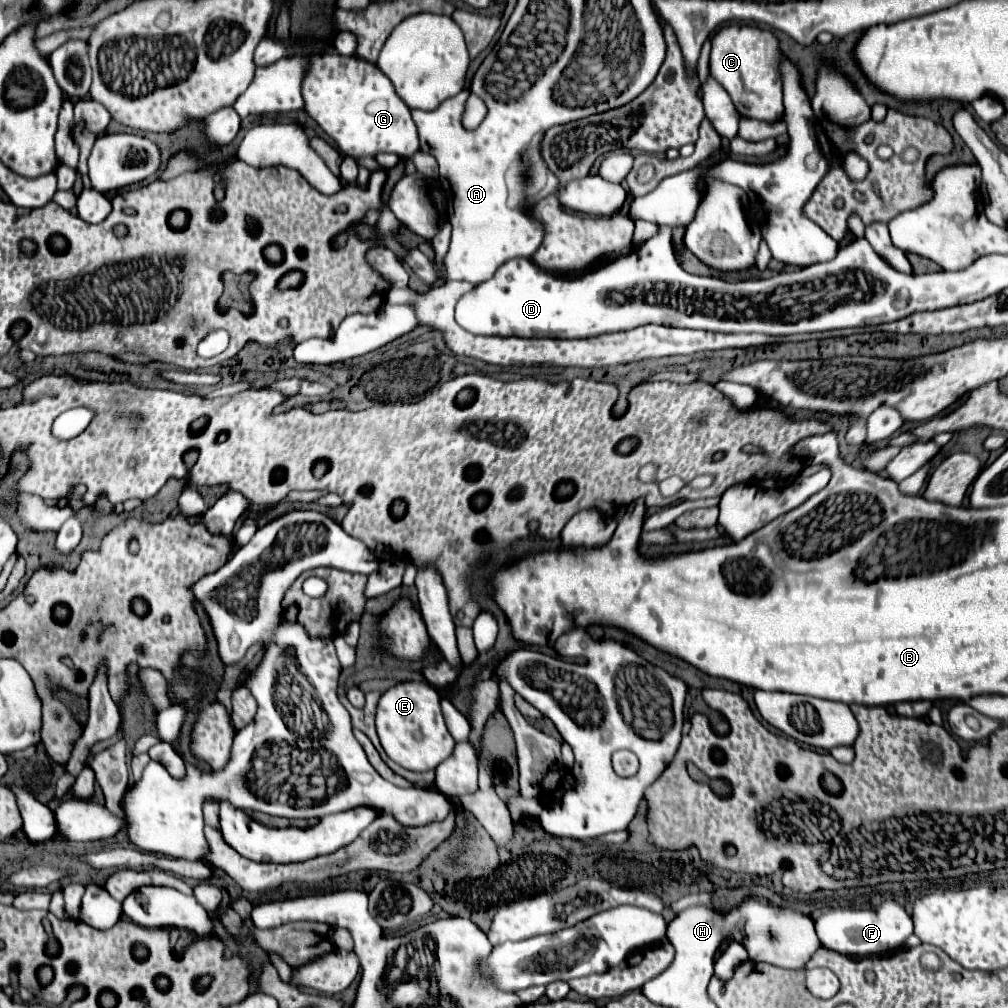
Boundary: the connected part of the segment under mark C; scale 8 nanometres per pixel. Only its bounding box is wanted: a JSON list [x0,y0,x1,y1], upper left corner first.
[711,24,785,122]

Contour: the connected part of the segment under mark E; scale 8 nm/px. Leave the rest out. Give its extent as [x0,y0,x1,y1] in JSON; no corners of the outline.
[377,682,455,772]

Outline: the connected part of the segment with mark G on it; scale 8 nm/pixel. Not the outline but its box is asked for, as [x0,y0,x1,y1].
[303,52,419,158]

